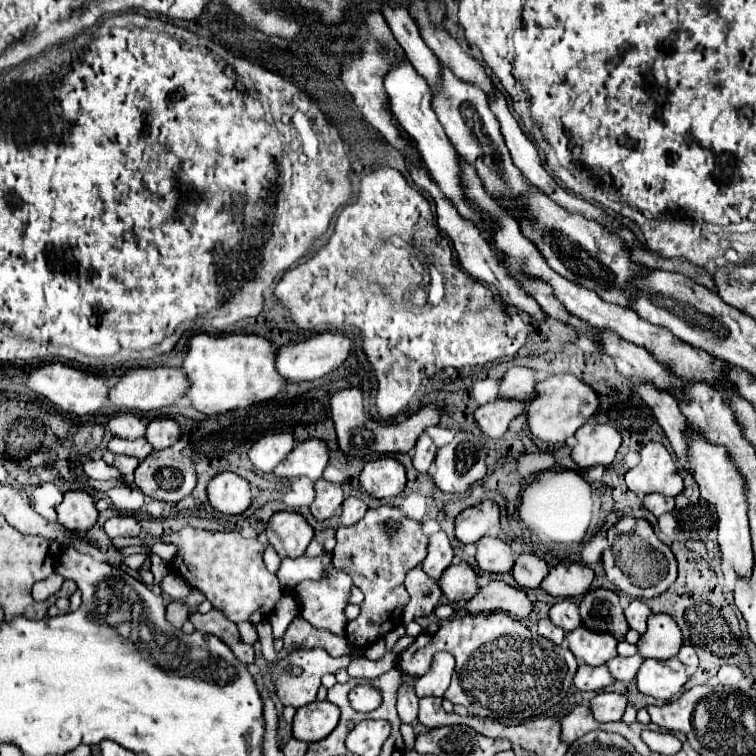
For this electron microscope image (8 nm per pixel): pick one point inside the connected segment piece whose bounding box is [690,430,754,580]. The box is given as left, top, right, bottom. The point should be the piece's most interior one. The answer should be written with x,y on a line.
720,483

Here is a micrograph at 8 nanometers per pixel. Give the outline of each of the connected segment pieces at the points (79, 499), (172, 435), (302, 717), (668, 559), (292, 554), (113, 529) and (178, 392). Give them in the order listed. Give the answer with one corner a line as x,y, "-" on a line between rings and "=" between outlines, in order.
68,490
64,494
62,504
56,508
58,522
66,528
74,528
80,532
90,530
98,520
98,510
88,492
=
158,418
152,420
146,428
146,440
152,444
154,450
162,450
178,442
180,438
180,426
172,418
=
312,702
302,706
292,722
292,736
302,742
324,740
338,724
340,710
338,706
326,702
=
624,516
608,528
608,548
602,554
602,564
608,580
628,596
654,598
668,590
676,580
676,558
672,550
658,540
648,520
=
276,512
266,526
266,534
280,558
300,558
314,538
310,524
296,512
=
114,516
104,524
104,530
110,538
116,536
138,536
140,534
140,524
134,516
=
132,368
126,370
126,374
120,378
120,382
110,388
108,402
118,410
158,410
172,406
178,398
182,398
186,392
186,376
182,376
180,368

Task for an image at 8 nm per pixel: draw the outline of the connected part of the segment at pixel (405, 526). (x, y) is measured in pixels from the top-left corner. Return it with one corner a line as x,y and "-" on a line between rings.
380,506
376,510
368,510
358,524
348,528
340,526
336,540
338,544
332,552
334,568
346,572
354,586
364,594
360,616
346,624
346,638
354,648
366,648
400,624
402,610
408,604
404,576
426,558
428,536
422,534
418,522
406,518
398,508

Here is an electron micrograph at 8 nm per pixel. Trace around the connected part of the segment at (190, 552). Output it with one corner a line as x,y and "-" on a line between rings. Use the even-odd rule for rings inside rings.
182,528
178,532
166,534
164,542
174,542
180,546
176,558
172,560
172,568
180,572
192,588
200,590
214,608
226,612
226,618
236,624
244,620
252,624
264,622
282,596
278,578
264,566
264,544
256,540
246,540
238,532

